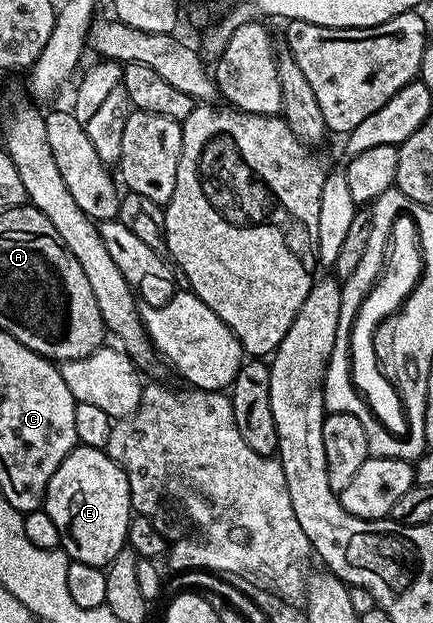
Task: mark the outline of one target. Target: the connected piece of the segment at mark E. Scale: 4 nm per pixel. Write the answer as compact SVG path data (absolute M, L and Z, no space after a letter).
M77 444L76 448L70 451L70 455L62 459L58 471L54 471L54 475L48 480L42 508L58 526L60 548L71 560L106 567L114 559L114 555L118 555L118 551L126 548L128 525L134 516L132 496L126 475L115 461L108 458L105 450Z

